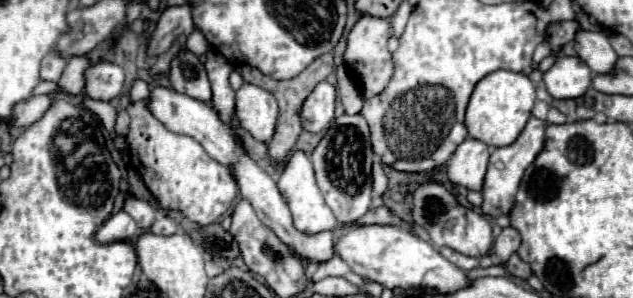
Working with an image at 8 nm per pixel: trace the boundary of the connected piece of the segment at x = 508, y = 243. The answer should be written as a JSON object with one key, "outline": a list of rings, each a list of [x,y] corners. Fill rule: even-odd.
{"outline":[[[503,228],[503,232],[495,238],[495,244],[493,244],[493,252],[495,252],[495,256],[499,258],[499,262],[507,262],[507,258],[511,256],[511,254],[515,254],[517,252],[517,248],[519,248],[519,244],[521,244],[521,236],[519,236],[519,232],[515,230],[515,228]]]}

